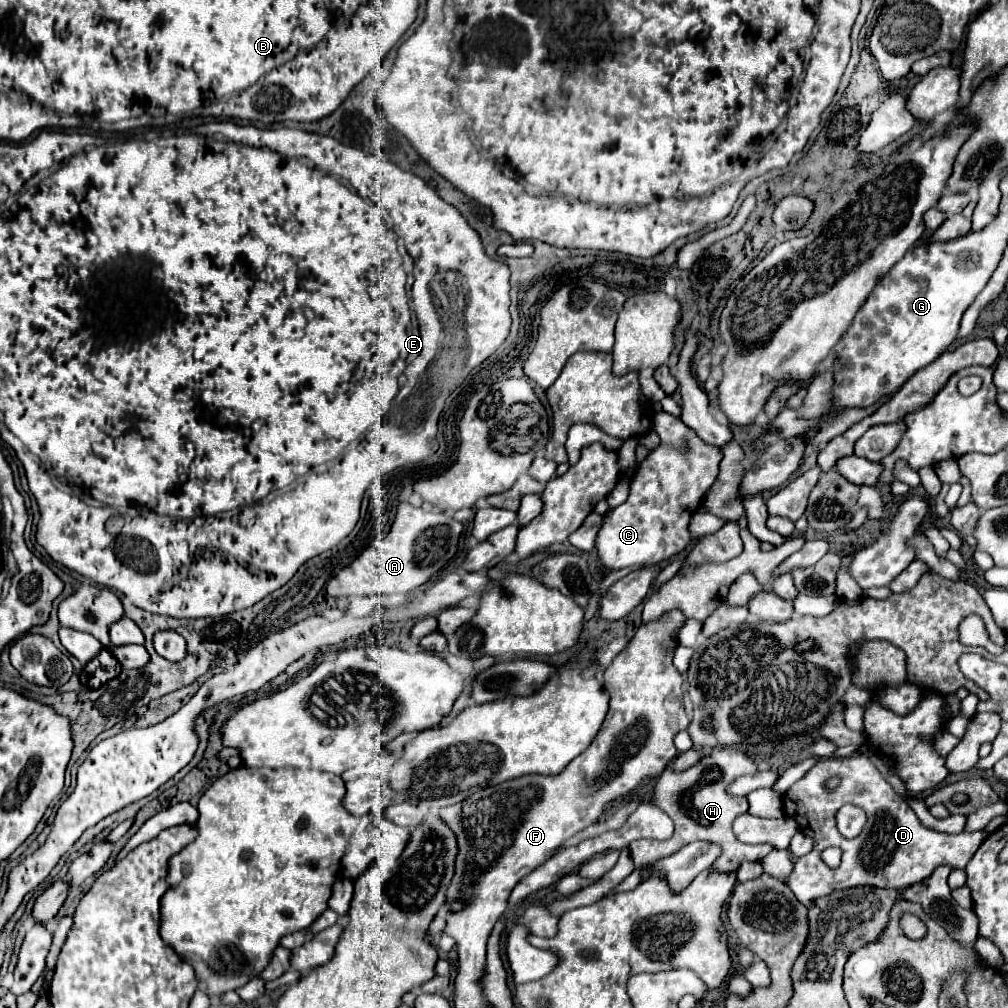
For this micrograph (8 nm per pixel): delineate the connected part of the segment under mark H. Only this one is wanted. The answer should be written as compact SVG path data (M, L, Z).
M714 748L708 752L698 764L692 768L676 774L672 768L666 768L656 784L652 802L658 804L672 820L674 820L674 834L668 840L638 840L630 846L630 856L636 864L636 868L650 866L658 858L674 854L682 846L694 842L694 840L710 840L722 846L722 855L709 868L711 871L734 872L740 866L740 862L750 860L758 862L762 860L772 846L770 844L742 844L732 832L732 822L736 816L748 812L748 800L744 796L732 796L726 792L726 788L744 774L756 774L756 764L740 750L736 748Z

